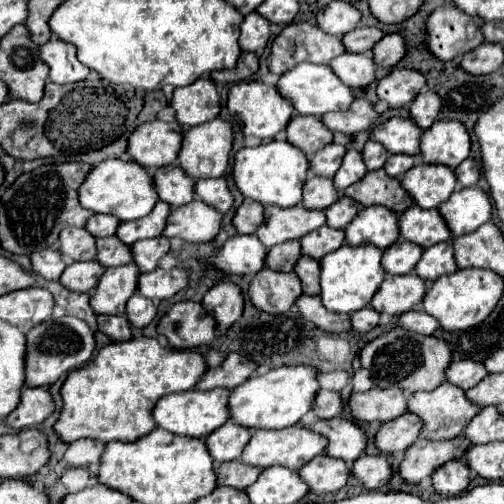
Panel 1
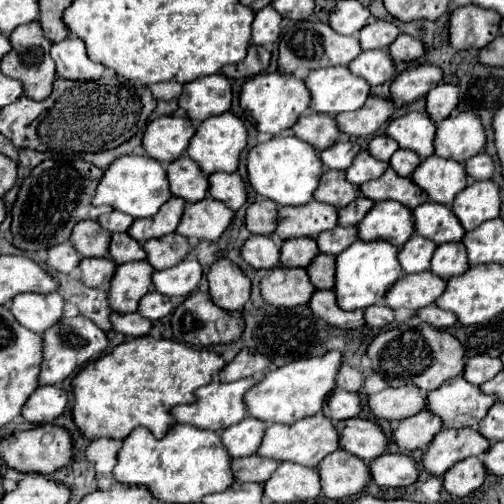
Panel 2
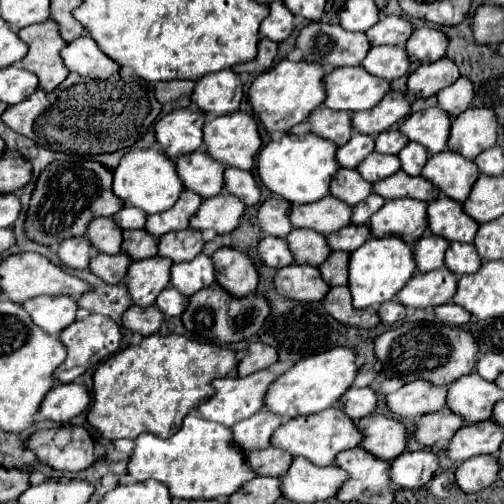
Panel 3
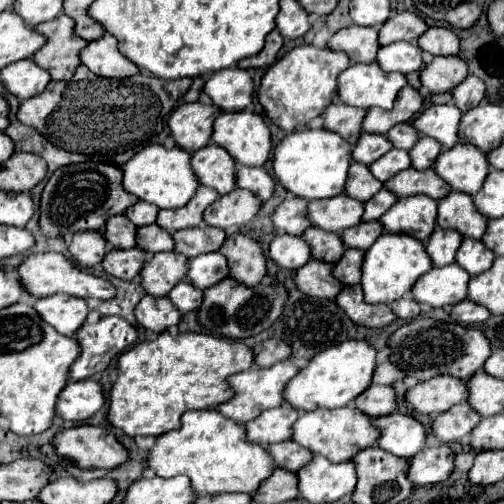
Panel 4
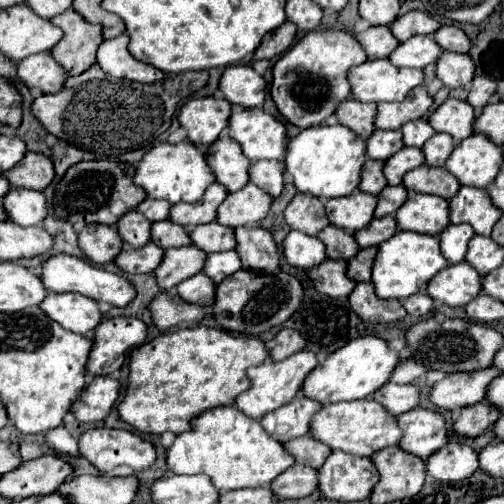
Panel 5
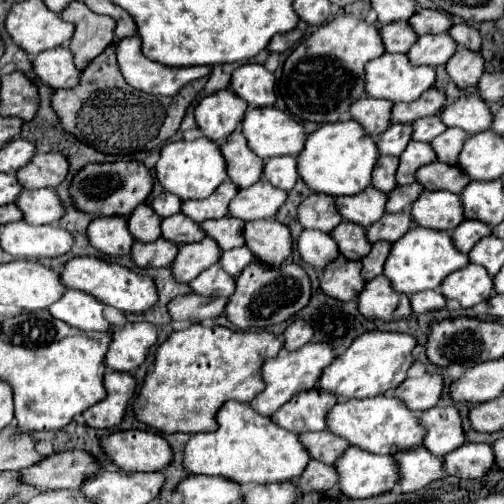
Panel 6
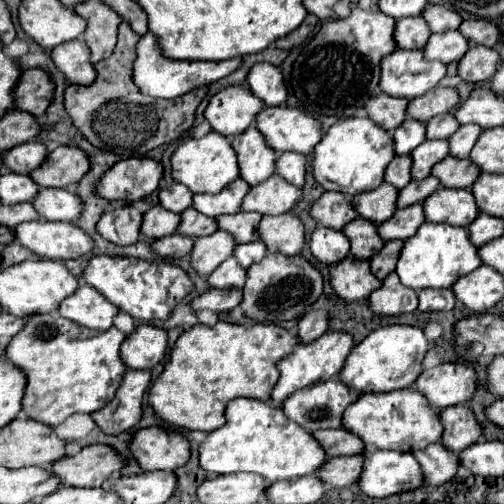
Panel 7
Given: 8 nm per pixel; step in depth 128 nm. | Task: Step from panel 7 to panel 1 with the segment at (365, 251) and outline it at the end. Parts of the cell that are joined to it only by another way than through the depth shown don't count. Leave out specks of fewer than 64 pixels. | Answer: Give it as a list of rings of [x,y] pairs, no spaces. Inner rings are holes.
[[[290,240],[284,244],[276,244],[270,248],[266,256],[266,266],[276,272],[292,272],[296,266],[296,260],[300,258],[300,240]]]

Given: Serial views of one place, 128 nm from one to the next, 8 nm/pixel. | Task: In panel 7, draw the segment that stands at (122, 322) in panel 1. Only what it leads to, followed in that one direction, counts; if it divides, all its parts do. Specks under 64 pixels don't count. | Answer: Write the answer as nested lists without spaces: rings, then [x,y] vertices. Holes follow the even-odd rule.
[[[212,288],[210,292],[198,296],[192,300],[194,310],[212,310],[218,314],[224,314],[232,308],[236,308],[242,300],[242,290],[234,290],[234,288]]]

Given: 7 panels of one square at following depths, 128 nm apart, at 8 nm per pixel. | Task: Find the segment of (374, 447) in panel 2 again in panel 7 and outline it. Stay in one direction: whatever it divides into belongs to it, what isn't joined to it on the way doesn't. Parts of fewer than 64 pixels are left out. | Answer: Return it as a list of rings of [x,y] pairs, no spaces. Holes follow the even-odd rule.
[[[468,404],[450,406],[450,408],[442,410],[440,422],[444,424],[444,440],[442,442],[454,454],[460,454],[464,448],[476,444],[484,430]]]

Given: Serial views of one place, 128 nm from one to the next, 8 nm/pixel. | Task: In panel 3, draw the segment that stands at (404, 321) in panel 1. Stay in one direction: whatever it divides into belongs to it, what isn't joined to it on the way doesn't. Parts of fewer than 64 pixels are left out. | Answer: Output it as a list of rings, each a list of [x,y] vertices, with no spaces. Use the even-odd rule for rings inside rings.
[[[448,302],[448,304],[442,304],[438,308],[434,308],[436,312],[436,318],[442,320],[444,324],[454,324],[454,326],[464,326],[472,320],[472,314],[466,310],[466,308],[460,308],[458,304],[454,302]]]

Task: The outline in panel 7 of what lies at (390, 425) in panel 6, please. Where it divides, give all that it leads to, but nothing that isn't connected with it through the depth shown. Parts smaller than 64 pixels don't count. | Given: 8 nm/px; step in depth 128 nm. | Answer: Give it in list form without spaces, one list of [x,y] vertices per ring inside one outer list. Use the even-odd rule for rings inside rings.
[[[392,390],[384,394],[362,394],[348,412],[344,412],[344,428],[358,434],[366,446],[376,446],[380,450],[416,452],[428,444],[442,442],[444,426],[440,424],[440,410],[426,402],[426,398],[416,390]]]

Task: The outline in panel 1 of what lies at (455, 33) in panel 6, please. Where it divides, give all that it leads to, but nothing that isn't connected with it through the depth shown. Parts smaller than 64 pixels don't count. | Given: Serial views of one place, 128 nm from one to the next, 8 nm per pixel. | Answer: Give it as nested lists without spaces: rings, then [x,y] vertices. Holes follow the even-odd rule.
[[[386,34],[374,46],[374,62],[380,68],[394,68],[406,56],[406,44],[400,34]]]

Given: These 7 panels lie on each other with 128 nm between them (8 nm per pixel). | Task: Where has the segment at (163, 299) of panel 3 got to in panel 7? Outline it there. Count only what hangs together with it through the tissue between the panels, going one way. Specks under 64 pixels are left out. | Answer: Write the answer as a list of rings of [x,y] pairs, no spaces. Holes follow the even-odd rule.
[[[234,256],[222,262],[212,276],[208,276],[210,286],[214,288],[242,288],[246,282],[246,268],[242,268]]]

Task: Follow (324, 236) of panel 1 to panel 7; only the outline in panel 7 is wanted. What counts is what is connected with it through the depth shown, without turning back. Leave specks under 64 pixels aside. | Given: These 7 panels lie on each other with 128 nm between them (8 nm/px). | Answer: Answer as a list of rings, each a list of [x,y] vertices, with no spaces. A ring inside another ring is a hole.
[[[412,204],[408,208],[400,208],[396,210],[396,216],[392,216],[390,220],[382,222],[380,224],[380,236],[382,234],[390,234],[390,236],[396,236],[396,234],[402,234],[404,238],[398,238],[398,240],[406,240],[408,234],[416,234],[416,230],[424,224],[426,216],[424,216],[424,208],[422,204]]]

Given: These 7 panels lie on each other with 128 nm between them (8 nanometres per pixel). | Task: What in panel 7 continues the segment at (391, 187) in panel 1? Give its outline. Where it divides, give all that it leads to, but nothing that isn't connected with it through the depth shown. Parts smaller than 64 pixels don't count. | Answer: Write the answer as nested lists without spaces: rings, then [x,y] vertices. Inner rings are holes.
[[[446,156],[432,168],[432,176],[440,178],[446,188],[470,188],[480,176],[480,168],[468,158],[456,160],[454,156]]]

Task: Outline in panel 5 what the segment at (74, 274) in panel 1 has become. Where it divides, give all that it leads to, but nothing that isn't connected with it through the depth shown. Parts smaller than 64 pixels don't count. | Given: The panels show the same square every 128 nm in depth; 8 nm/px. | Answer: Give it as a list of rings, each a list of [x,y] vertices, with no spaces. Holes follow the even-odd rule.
[[[146,244],[144,248],[126,248],[118,254],[116,264],[128,272],[128,274],[142,274],[142,272],[154,272],[158,264],[164,258],[164,250],[156,244]]]

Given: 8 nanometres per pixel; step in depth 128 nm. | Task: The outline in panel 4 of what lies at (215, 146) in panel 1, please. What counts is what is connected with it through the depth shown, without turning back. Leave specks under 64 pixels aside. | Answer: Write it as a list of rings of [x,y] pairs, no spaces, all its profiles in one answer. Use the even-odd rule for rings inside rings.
[[[224,112],[214,122],[212,142],[226,148],[244,166],[264,166],[272,150],[272,134],[256,112]]]

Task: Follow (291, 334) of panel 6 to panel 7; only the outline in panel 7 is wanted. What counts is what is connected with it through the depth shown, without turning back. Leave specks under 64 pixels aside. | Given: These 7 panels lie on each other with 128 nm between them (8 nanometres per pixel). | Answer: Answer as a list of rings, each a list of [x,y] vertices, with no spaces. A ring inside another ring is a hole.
[[[310,310],[298,322],[300,342],[312,342],[320,338],[326,330],[328,330],[328,312],[322,312],[322,310]]]

